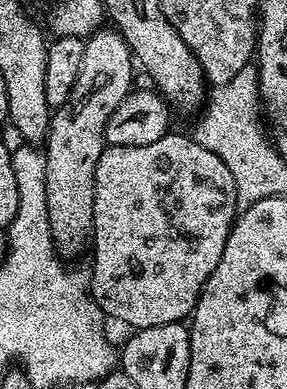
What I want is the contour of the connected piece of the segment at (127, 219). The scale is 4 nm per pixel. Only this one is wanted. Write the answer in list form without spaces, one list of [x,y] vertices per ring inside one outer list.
[[[170,133],[159,137],[159,141],[151,141],[151,145],[135,145],[134,147],[106,146],[99,157],[99,165],[95,165],[95,189],[93,190],[93,233],[91,236],[91,251],[93,247],[93,271],[89,280],[89,290],[93,299],[99,305],[101,314],[110,320],[118,319],[126,323],[129,329],[154,327],[188,320],[197,306],[197,298],[201,295],[203,285],[211,273],[215,273],[215,265],[219,265],[219,257],[223,257],[223,245],[227,245],[229,231],[239,214],[237,202],[237,182],[233,171],[211,153],[211,149],[203,149],[188,134],[176,135]]]

